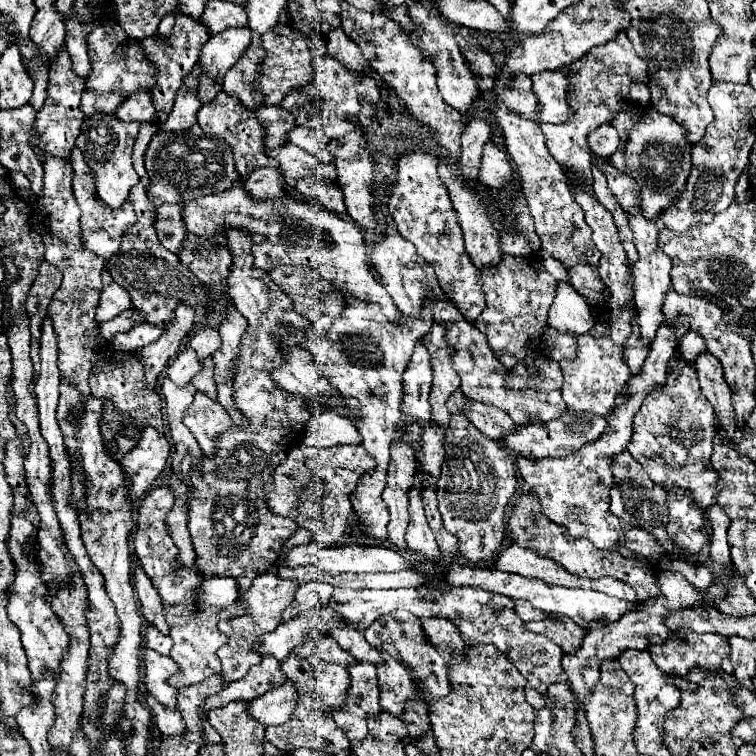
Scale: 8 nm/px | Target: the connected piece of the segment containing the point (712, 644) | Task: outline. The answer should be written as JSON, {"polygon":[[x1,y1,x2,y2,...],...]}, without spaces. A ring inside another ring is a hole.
{"polygon":[[671,632,669,640,661,646,649,648,655,664,671,676,685,676,689,668,719,668,721,660,729,656,729,644,723,636,711,636,711,634,697,634,697,632]]}

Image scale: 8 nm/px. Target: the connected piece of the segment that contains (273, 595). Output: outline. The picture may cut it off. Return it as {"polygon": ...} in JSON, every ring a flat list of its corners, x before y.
{"polygon":[[277,564,271,566,267,574,257,576,257,580,253,580,253,586,247,592,241,592,241,600,249,608,249,614,247,616,241,616,241,618,235,618,235,620,229,620,229,622,219,624,219,630,229,636,227,646,223,646,223,648,217,650,217,658,221,660,221,678,223,678,223,684,231,684,235,680,241,680,249,672,251,666,259,664,261,656,257,652,253,652,253,642,261,634,267,634,267,632,271,632,271,630,275,630,279,626,281,612,293,600,293,594,297,590,295,582,293,580,279,578,277,576,277,570,279,570]]}

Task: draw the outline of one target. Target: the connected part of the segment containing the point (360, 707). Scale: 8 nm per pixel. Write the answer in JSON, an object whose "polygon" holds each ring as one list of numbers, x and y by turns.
{"polygon":[[357,662,349,666,349,688,347,702,341,716,335,716,341,730,345,730,349,740,361,740,367,732,367,716,381,710,379,690,377,690,377,670,373,664]]}

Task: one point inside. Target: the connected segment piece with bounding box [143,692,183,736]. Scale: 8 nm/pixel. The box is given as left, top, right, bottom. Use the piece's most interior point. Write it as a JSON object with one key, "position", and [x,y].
{"position":[168,721]}

